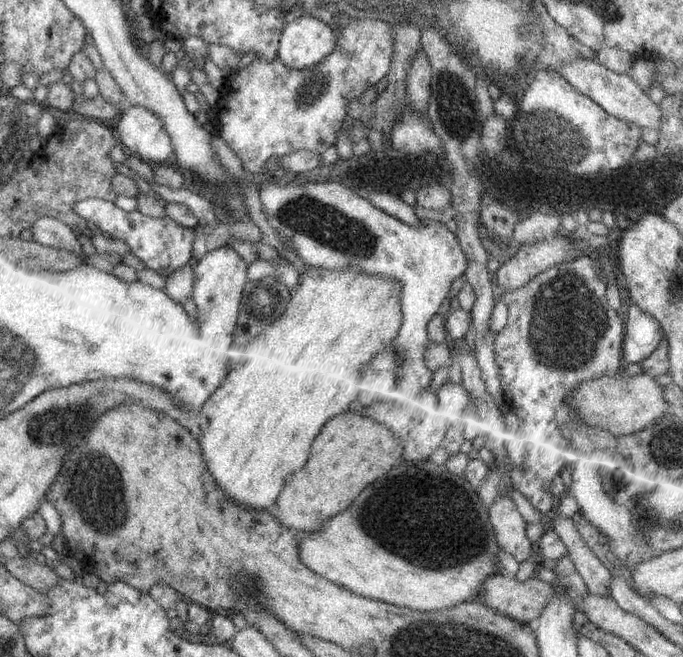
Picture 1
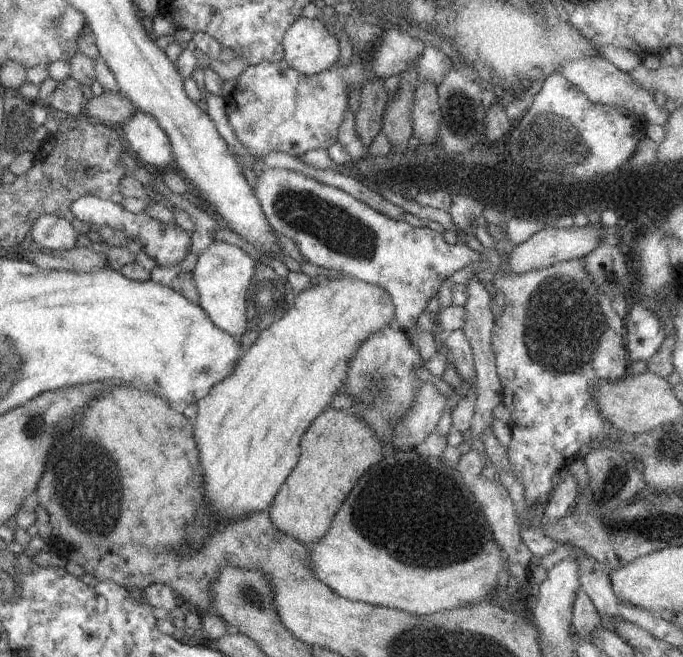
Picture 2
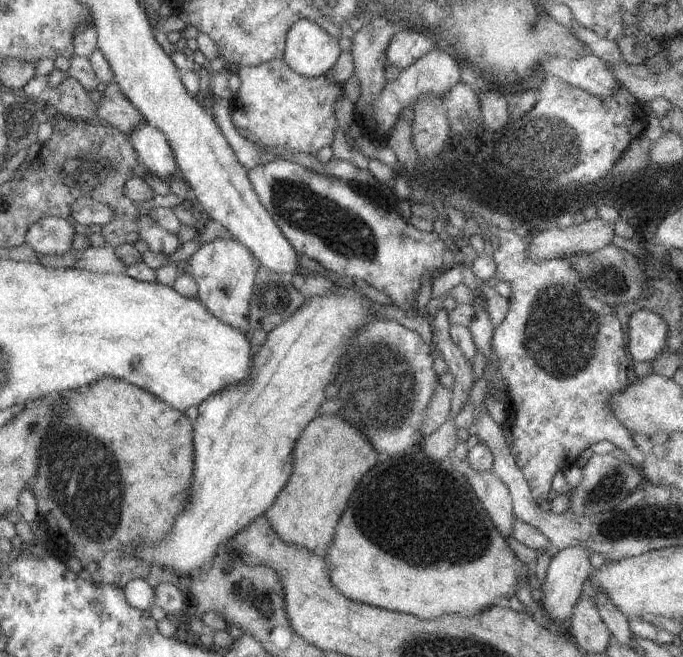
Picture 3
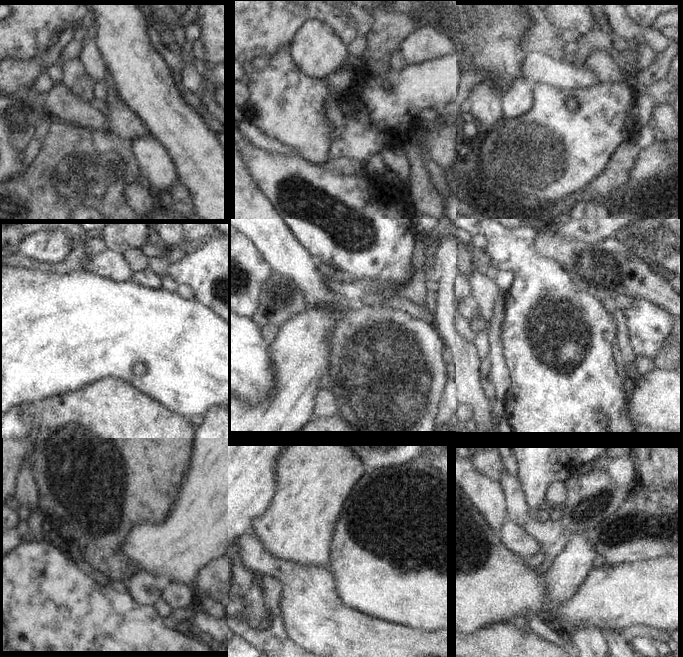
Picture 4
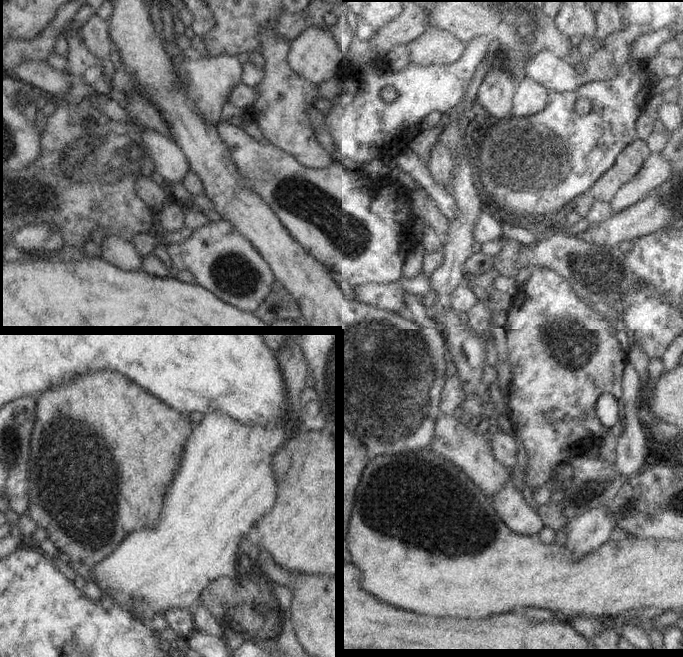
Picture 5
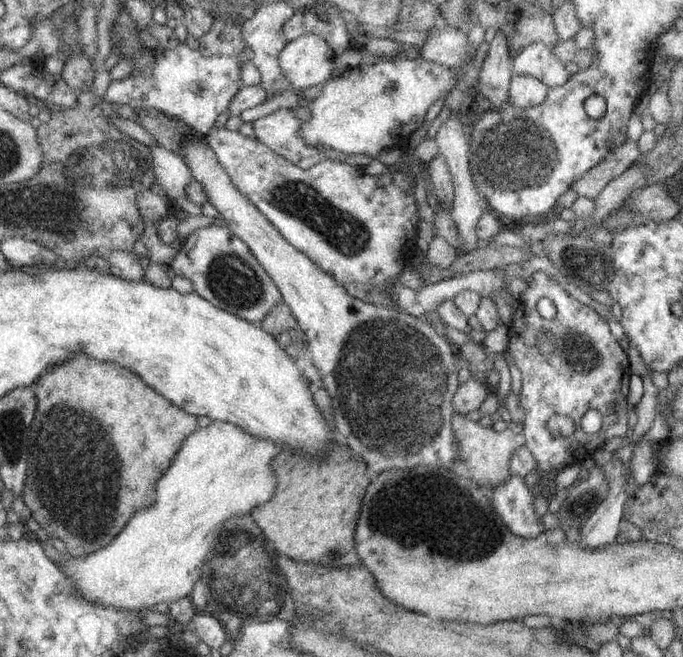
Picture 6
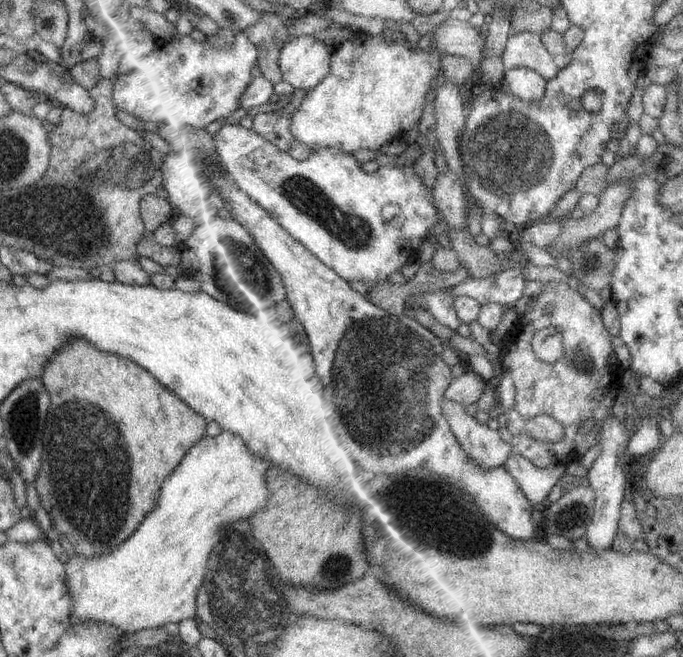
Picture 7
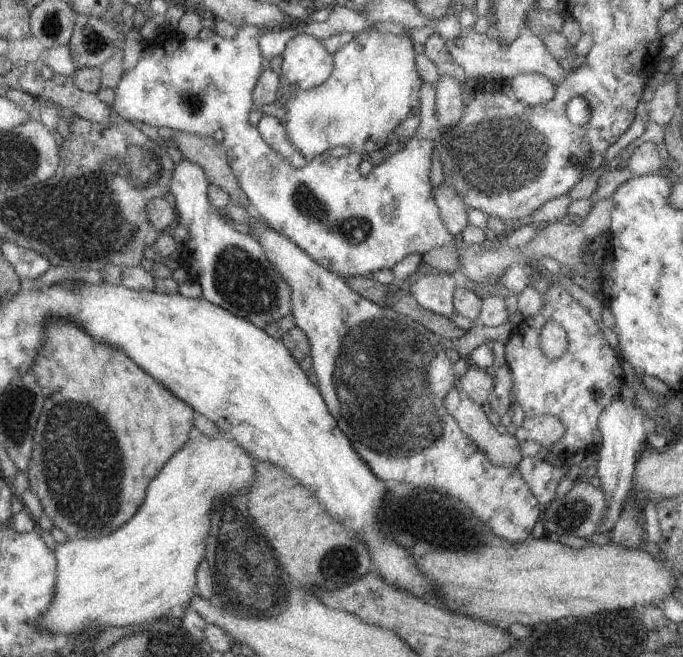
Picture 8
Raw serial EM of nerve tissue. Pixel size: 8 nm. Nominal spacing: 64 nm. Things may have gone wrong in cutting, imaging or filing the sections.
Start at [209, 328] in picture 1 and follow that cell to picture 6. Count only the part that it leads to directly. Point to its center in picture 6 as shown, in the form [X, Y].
[221, 270]

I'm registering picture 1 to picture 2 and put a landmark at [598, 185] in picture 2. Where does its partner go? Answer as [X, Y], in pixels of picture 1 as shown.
[593, 184]

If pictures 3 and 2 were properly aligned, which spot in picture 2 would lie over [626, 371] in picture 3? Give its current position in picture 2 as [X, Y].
[626, 371]

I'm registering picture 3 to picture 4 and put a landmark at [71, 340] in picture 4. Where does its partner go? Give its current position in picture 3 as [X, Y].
[70, 335]

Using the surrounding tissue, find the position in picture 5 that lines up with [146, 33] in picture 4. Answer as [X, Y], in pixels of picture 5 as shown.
[151, 21]

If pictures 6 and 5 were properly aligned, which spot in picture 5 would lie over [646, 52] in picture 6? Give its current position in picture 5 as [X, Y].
[652, 57]

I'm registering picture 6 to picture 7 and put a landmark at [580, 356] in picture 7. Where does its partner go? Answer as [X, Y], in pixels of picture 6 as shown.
[586, 352]

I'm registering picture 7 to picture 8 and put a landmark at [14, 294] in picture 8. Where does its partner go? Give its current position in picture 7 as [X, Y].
[15, 297]

